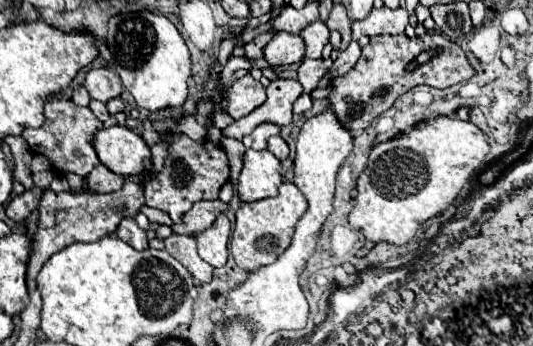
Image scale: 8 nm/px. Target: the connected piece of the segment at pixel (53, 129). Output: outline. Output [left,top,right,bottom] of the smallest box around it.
[21,99,103,177]

